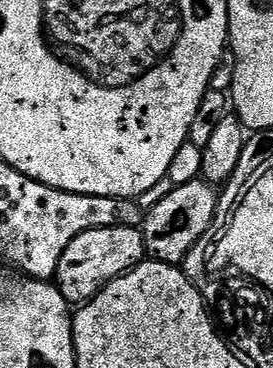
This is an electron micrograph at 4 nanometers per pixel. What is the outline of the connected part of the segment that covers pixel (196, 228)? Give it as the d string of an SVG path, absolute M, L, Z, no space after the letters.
M201 178L193 179L188 185L173 186L163 200L145 212L140 230L146 238L147 252L159 263L181 265L187 253L213 228L216 211L220 209L220 197L216 193L217 190Z

